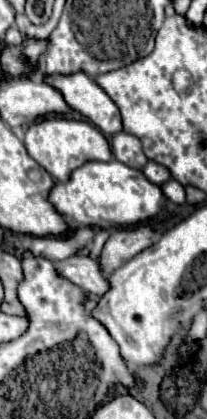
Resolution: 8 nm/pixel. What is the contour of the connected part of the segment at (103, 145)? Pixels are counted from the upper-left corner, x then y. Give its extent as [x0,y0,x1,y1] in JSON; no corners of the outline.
[24,117,112,181]

